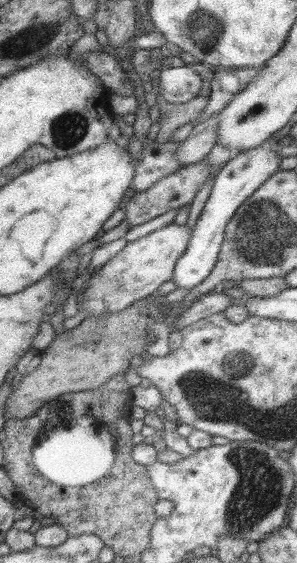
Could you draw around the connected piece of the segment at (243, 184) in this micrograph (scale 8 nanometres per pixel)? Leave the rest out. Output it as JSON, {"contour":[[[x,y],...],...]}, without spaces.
{"contour":[[[267,144],[250,151],[232,154],[213,178],[211,191],[203,209],[190,231],[190,240],[186,250],[174,265],[171,281],[177,288],[192,289],[201,284],[210,274],[218,258],[219,249],[224,240],[224,229],[236,209],[250,196],[272,173],[278,169],[280,157],[270,152]]]}

